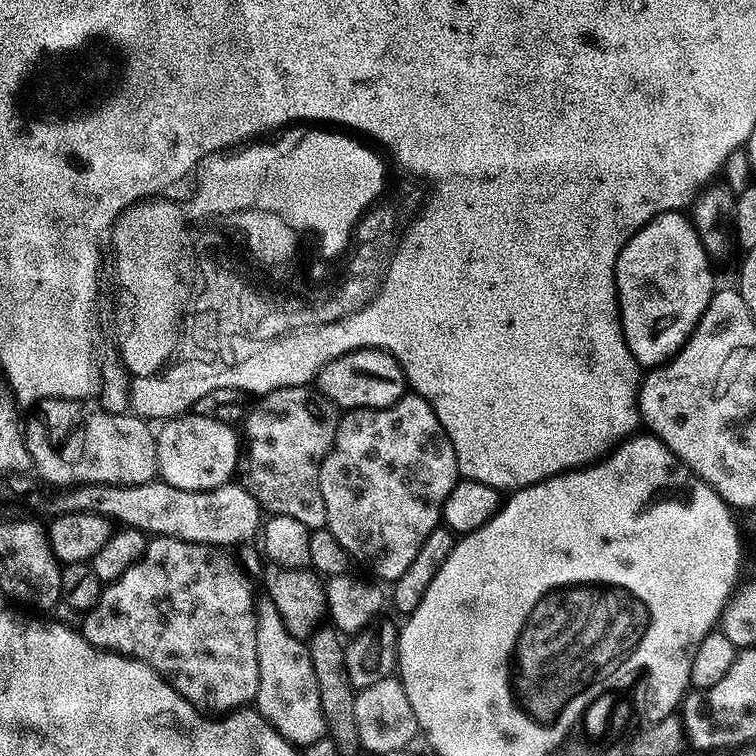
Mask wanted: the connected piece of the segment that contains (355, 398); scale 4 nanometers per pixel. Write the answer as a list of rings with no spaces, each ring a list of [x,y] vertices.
[[[363,348],[347,352],[342,358],[332,360],[314,381],[315,387],[327,400],[331,400],[340,410],[351,410],[353,408],[385,408],[394,402],[398,402],[406,394],[406,381],[402,366],[388,352],[377,348]]]

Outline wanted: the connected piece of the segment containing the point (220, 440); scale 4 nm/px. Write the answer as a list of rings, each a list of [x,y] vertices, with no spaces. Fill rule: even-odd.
[[[181,414],[165,420],[156,432],[156,449],[158,450],[158,476],[178,490],[210,490],[229,483],[237,475],[238,465],[242,460],[242,440],[237,429],[230,424],[223,424],[215,415],[198,416]]]

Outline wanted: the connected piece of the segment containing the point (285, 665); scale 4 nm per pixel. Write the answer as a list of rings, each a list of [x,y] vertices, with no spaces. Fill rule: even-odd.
[[[265,599],[258,608],[256,645],[258,646],[258,694],[254,701],[256,711],[262,713],[276,727],[278,734],[282,734],[282,738],[286,738],[291,744],[307,746],[325,739],[329,731],[328,722],[320,709],[318,683],[314,676],[307,643],[290,634],[290,630],[286,630],[274,602],[270,599]]]

